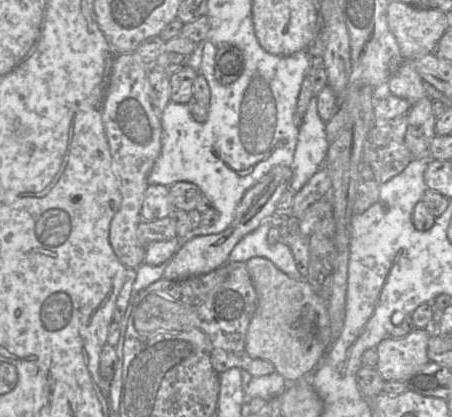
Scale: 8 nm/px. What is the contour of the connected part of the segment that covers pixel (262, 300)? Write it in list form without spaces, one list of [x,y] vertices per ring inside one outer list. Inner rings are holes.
[[[253,257],[245,264],[257,293],[257,308],[246,333],[247,354],[253,359],[271,362],[288,384],[301,378],[311,380],[312,372],[331,345],[327,300],[322,299],[305,279],[296,281],[290,278],[266,258]]]

